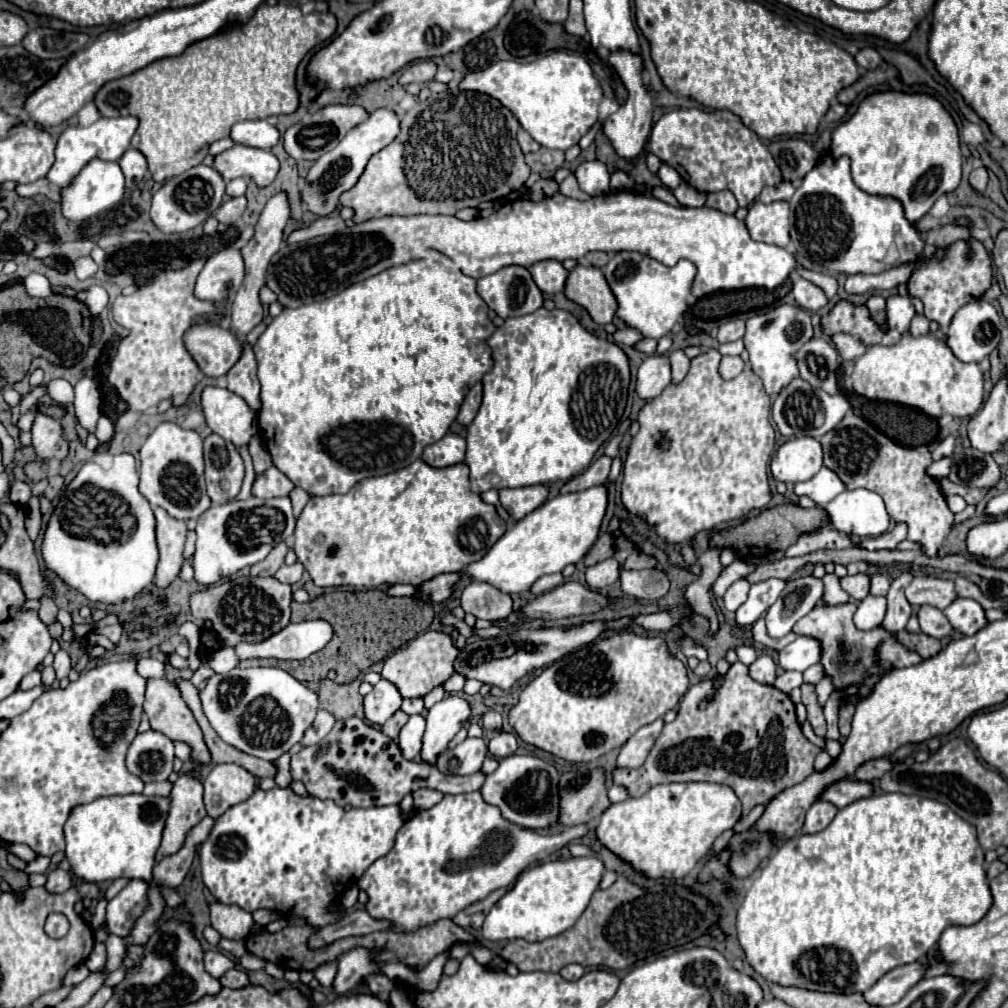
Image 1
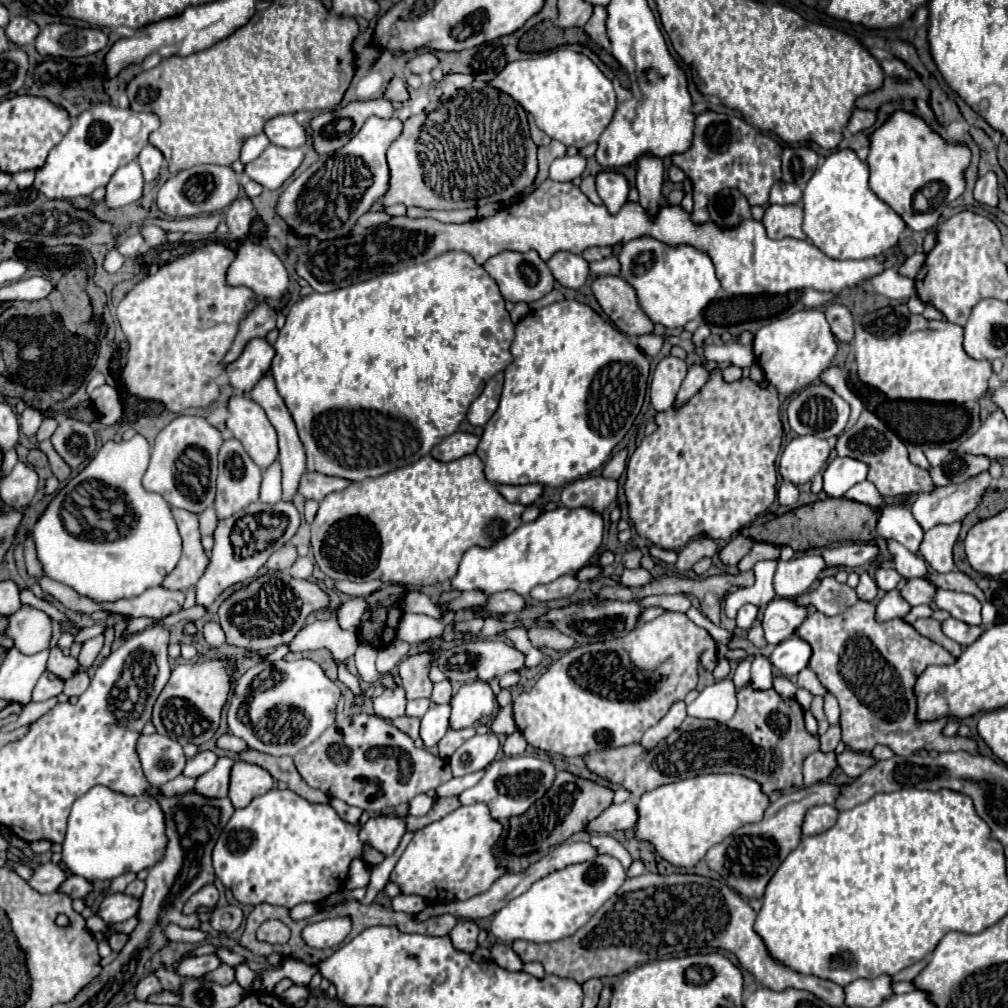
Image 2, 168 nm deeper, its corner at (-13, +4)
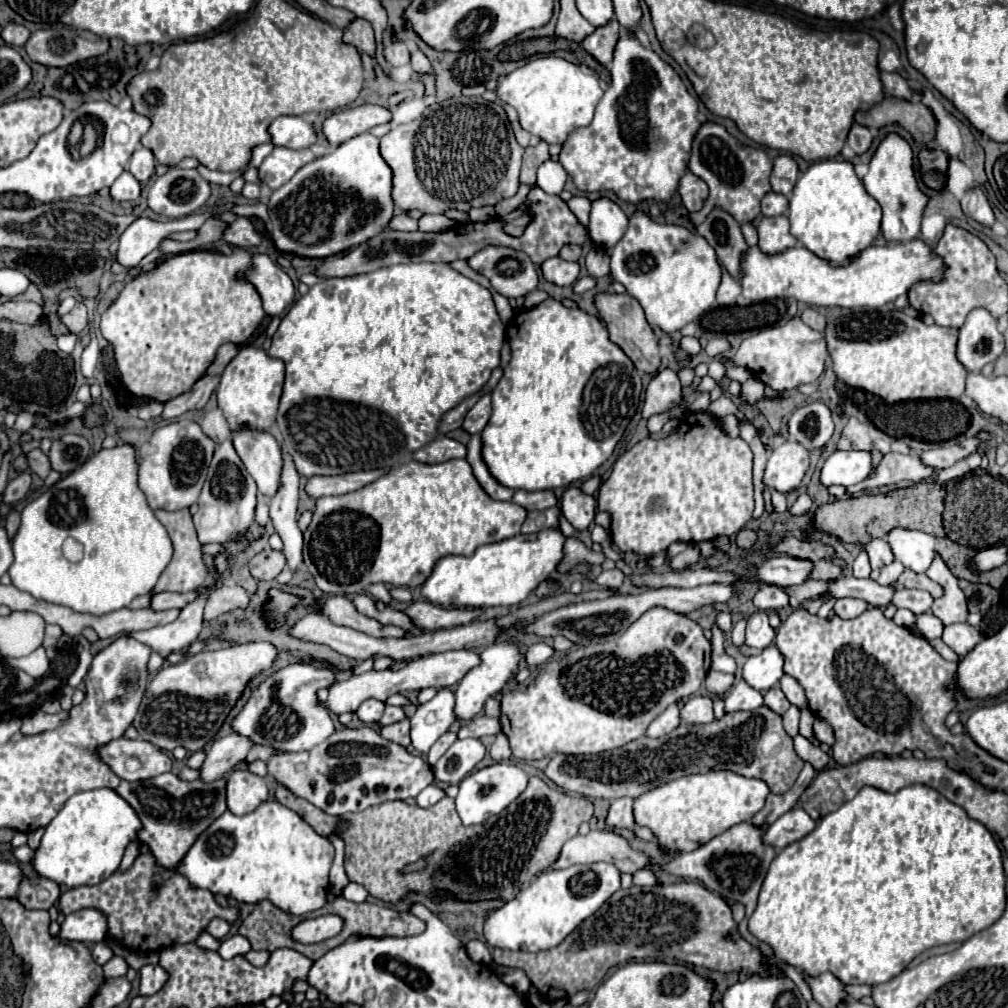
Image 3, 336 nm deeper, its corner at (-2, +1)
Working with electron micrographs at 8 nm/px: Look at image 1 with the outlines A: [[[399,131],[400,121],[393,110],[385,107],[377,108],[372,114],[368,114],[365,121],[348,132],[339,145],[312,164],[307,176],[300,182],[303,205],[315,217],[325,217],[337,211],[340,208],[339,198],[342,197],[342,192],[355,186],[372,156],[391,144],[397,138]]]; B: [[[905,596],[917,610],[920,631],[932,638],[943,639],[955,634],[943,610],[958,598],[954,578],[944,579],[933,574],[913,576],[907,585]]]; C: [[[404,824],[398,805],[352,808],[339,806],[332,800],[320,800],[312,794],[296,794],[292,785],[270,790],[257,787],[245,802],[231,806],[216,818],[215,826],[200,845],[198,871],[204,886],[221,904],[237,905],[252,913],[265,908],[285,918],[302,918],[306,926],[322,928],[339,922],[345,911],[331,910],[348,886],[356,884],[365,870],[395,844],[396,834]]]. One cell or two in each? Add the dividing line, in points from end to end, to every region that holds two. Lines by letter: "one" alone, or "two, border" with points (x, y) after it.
A: one
B: two, border (916, 608), (923, 604), (929, 604), (942, 611)
C: one

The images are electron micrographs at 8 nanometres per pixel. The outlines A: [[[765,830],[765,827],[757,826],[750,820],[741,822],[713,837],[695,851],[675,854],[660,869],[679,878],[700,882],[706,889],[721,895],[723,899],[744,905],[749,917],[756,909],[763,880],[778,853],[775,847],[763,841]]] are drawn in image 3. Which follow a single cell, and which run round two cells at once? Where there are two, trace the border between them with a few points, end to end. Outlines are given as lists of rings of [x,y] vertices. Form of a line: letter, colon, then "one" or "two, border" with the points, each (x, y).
A: one

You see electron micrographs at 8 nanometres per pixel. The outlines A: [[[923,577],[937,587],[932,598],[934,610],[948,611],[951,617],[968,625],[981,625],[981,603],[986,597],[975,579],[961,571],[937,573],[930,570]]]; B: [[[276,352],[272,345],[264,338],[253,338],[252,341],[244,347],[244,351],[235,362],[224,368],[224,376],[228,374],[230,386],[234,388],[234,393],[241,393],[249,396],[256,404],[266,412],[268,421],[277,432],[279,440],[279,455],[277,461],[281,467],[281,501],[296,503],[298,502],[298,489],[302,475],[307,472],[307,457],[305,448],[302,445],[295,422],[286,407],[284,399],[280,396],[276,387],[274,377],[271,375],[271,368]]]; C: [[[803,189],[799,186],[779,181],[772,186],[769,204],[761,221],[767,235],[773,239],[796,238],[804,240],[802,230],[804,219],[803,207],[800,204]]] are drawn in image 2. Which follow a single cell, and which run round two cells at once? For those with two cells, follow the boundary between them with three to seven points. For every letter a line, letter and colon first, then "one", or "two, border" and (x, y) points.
A: two, border (937, 588), (941, 587), (943, 589), (969, 593), (980, 603)
B: two, border (270, 375), (265, 375), (249, 392), (249, 395)
C: two, border (799, 204), (776, 203), (770, 205)

